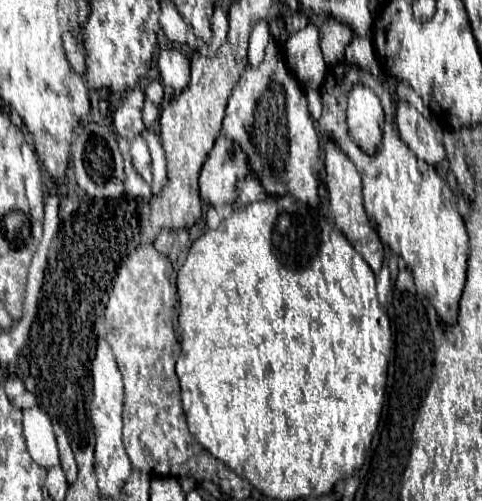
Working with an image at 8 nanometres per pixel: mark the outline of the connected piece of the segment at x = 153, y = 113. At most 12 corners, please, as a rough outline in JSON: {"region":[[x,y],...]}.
{"region":[[145,100],[141,114],[147,126],[153,124],[159,110],[151,100]]}

